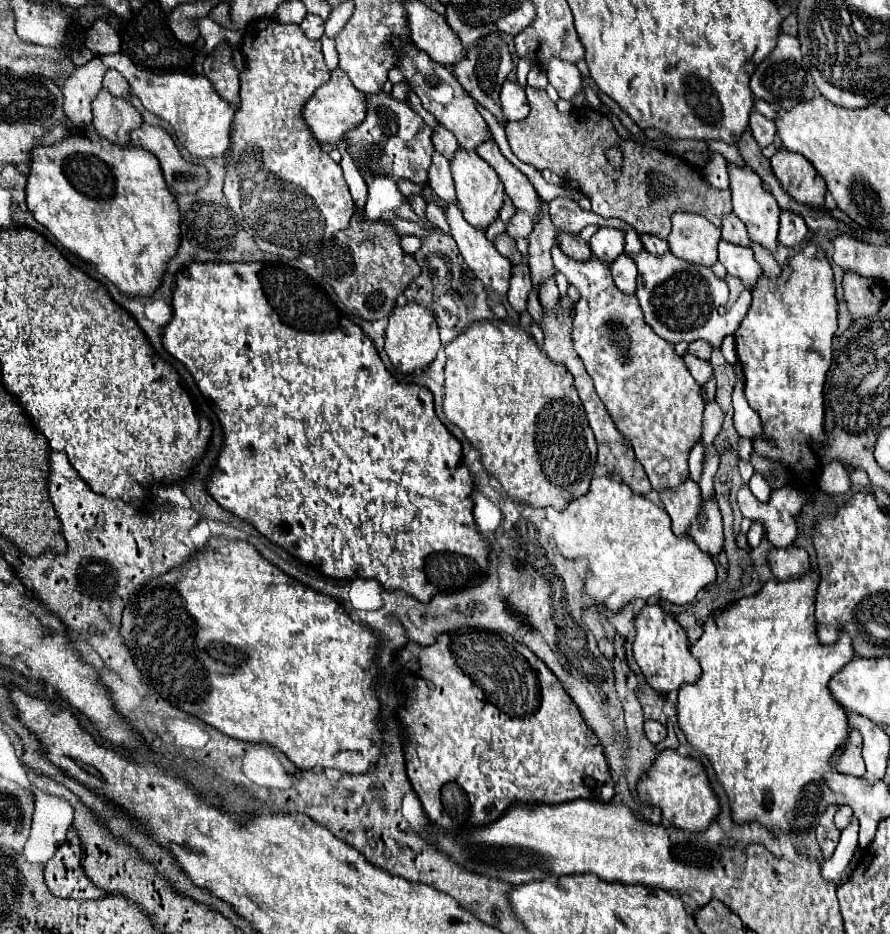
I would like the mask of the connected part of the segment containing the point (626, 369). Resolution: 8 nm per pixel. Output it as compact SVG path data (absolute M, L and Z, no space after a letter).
M557 241L553 245L551 255L553 255L555 269L561 271L567 277L569 285L577 287L581 295L575 305L571 337L577 355L583 359L585 369L595 383L599 399L607 407L617 429L631 441L635 457L643 465L653 489L659 493L667 489L675 489L679 483L683 483L689 477L687 457L691 447L701 441L703 423L699 421L699 415L703 415L703 407L705 407L701 385L697 385L697 381L691 377L683 359L675 353L675 347L665 339L661 339L657 333L653 333L651 327L643 321L643 311L637 303L637 297L617 291L613 277L609 275L607 263L599 259L591 259L587 263L573 261L561 251L561 245Z

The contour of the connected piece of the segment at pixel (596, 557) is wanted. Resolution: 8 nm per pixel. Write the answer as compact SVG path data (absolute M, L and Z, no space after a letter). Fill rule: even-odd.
M593 479L589 493L573 499L565 511L551 507L545 511L553 523L551 539L557 551L571 561L589 561L589 575L583 585L585 593L611 613L619 613L635 599L647 603L649 599L657 601L657 597L681 607L691 603L705 585L715 581L713 559L699 551L691 537L677 539L671 531L667 511L633 493L619 479Z

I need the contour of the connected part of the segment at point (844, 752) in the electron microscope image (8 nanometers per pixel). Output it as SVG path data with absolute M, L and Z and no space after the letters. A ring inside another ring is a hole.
M851 731L845 745L841 745L835 751L833 769L837 773L865 775L865 763L863 763L863 757L861 757L861 735L859 735L859 731Z

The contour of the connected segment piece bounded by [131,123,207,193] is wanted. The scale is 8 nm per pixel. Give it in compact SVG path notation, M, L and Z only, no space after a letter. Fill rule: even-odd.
M143 123L131 131L131 143L151 151L159 159L167 187L173 193L195 193L207 183L207 171L201 165L185 161L165 129Z

